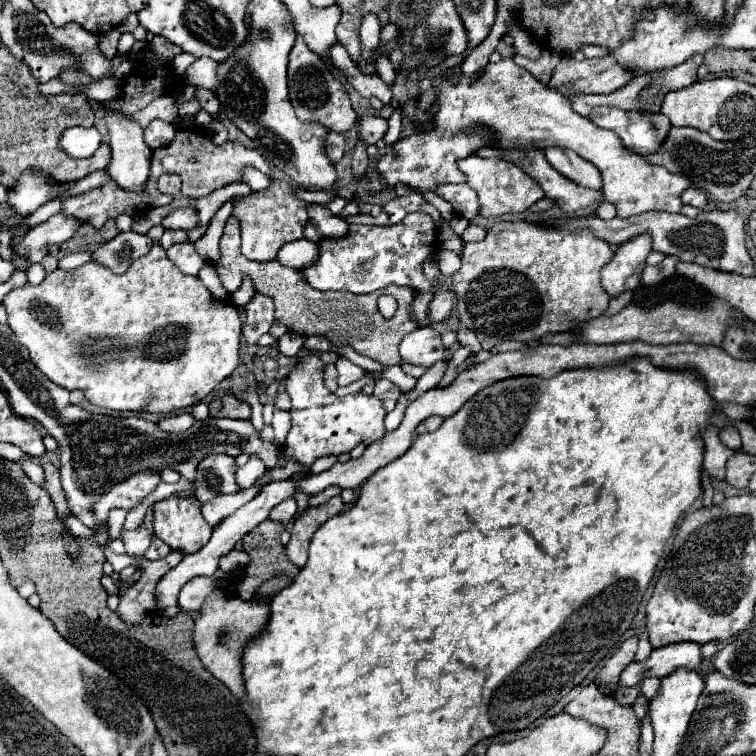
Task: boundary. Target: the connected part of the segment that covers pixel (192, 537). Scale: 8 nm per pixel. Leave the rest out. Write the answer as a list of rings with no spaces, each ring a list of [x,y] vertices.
[[[167,497],[155,505],[155,535],[179,553],[197,553],[211,537],[199,501]]]

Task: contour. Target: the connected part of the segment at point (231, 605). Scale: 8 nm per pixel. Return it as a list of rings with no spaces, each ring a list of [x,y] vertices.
[[[215,589],[209,599],[205,599],[205,607],[199,609],[199,617],[195,619],[193,627],[193,645],[203,661],[203,665],[217,677],[221,683],[225,683],[233,695],[245,697],[243,691],[243,679],[241,679],[241,651],[245,643],[259,635],[269,619],[269,603],[257,601],[257,603],[245,603],[239,597],[231,597],[219,589]]]

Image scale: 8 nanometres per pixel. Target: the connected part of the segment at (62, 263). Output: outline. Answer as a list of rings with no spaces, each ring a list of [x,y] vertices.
[[[87,252],[67,255],[63,257],[61,260],[59,260],[58,267],[66,271],[73,270],[83,265],[84,263],[90,261],[90,256],[91,253],[87,253]]]

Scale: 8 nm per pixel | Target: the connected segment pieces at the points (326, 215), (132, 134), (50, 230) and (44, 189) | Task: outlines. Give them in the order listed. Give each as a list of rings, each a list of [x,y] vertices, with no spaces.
[[[309,205],[309,225],[305,227],[305,237],[313,243],[321,239],[341,239],[347,235],[349,223],[343,217],[333,215],[323,205]]]
[[[105,111],[105,121],[109,125],[109,133],[111,133],[109,145],[113,149],[111,167],[107,171],[111,179],[119,183],[121,189],[141,193],[145,189],[145,183],[149,181],[149,167],[151,167],[151,155],[153,155],[153,151],[143,141],[143,129],[135,121],[131,121],[129,115],[123,115],[119,111]]]
[[[57,213],[49,221],[29,229],[19,243],[11,243],[11,251],[13,255],[25,255],[25,259],[31,263],[39,263],[49,253],[49,247],[71,239],[79,225],[81,221]]]
[[[27,171],[25,175],[21,175],[19,183],[9,189],[9,205],[17,215],[29,217],[47,203],[49,193],[55,189],[55,185],[57,183],[53,183],[39,171]]]

